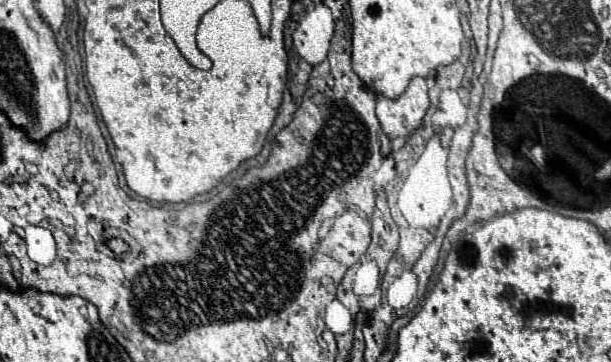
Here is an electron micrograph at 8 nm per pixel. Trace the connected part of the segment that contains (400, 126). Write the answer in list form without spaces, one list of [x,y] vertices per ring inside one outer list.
[[[413,78],[411,86],[399,98],[383,98],[377,94],[377,118],[381,128],[391,138],[409,136],[415,128],[423,124],[423,116],[429,108],[427,80]]]

